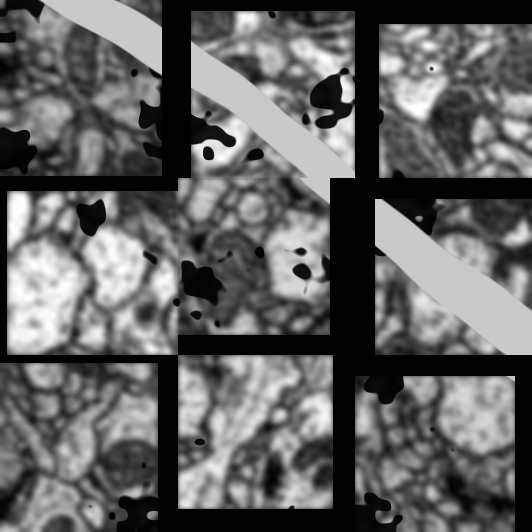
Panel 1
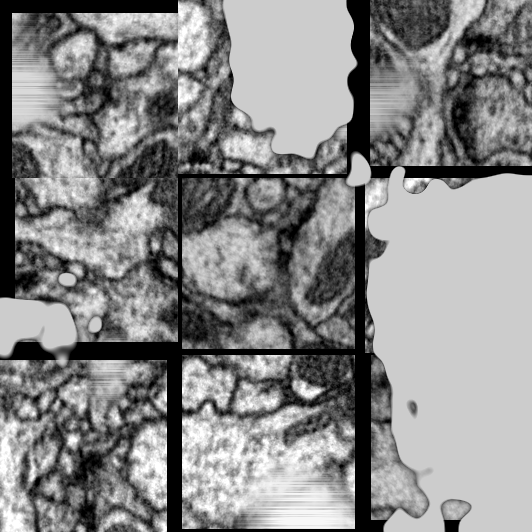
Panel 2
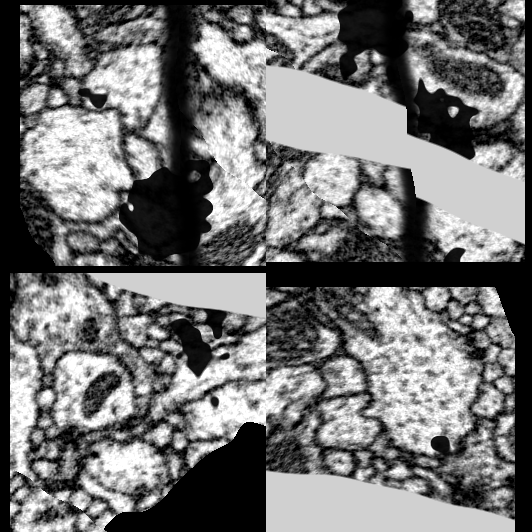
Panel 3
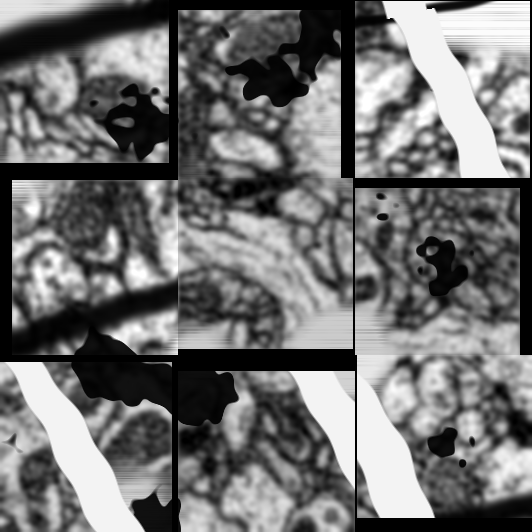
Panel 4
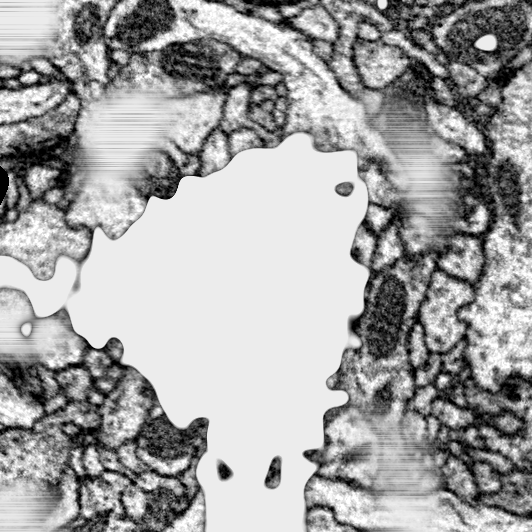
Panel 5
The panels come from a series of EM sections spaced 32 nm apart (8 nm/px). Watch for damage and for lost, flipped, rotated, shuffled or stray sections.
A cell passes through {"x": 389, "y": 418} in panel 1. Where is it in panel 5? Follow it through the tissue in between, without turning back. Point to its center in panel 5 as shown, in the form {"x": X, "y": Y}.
{"x": 419, "y": 353}

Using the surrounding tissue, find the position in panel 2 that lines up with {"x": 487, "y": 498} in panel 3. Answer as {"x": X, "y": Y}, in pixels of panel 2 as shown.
{"x": 78, "y": 482}

